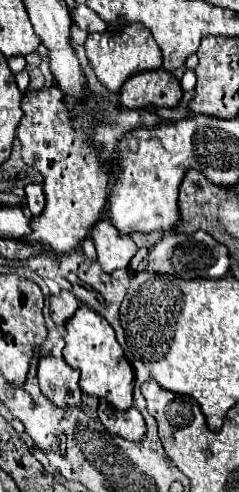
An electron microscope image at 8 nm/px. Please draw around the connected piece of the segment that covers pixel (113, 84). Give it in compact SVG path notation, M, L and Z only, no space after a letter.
M142 23L124 27L118 33L90 33L84 43L84 49L86 49L86 57L88 57L96 77L112 93L118 93L128 77L142 73L142 71L152 71L152 69L162 67L162 51L152 41L152 35L148 33L148 29Z

